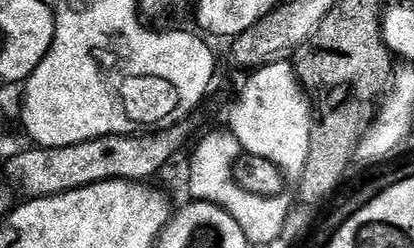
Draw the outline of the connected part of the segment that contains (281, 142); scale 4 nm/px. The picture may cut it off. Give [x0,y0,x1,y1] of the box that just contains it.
[227,58,316,181]

